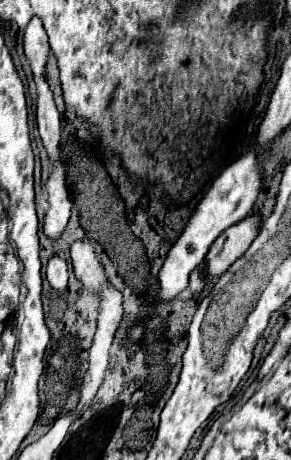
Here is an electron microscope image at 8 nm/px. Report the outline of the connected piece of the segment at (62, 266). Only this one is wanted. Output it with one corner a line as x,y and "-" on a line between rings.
54,255
48,263
46,275
48,275
48,281
54,289
64,291
68,285
68,263
66,263
66,259
60,255

